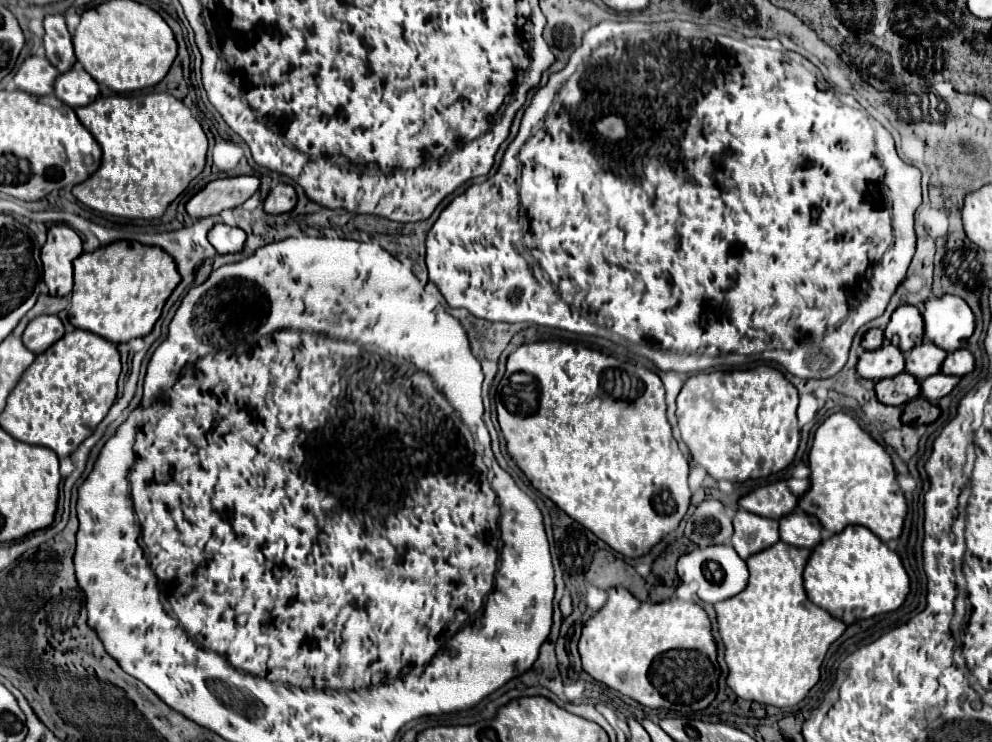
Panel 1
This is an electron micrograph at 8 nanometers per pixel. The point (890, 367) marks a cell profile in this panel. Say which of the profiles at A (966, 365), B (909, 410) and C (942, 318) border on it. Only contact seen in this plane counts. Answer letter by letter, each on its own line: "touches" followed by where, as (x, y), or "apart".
A: apart
B: apart
C: apart

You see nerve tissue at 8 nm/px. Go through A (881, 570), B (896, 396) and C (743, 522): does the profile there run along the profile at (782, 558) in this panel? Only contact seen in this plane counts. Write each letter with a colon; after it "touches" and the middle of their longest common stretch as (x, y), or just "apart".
A: touches (812, 601)
B: apart
C: touches (762, 550)

